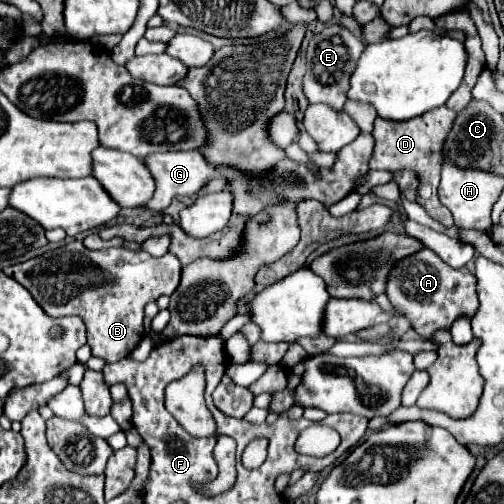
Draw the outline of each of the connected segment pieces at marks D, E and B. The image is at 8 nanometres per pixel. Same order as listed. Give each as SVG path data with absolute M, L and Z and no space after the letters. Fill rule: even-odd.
M438 107L434 111L428 111L426 115L420 115L418 119L408 119L406 123L390 123L388 119L376 119L374 123L374 129L376 133L372 131L372 137L374 137L374 149L373 154L369 162L370 169L374 170L413 170L418 174L422 183L432 183L432 203L424 203L420 199L420 205L436 219L440 221L442 225L446 227L452 227L452 215L448 211L448 207L444 207L440 201L438 201L438 183L440 183L440 161L442 161L442 145L444 145L444 139L452 127L452 121L454 121L456 113L450 111L448 107Z
M324 25L318 29L318 33L310 39L308 45L308 71L304 75L304 95L310 103L326 103L334 109L342 109L346 99L346 91L350 89L350 75L354 73L354 67L358 63L358 55L364 51L364 41L358 39L354 33L350 33L342 25Z
M72 241L60 249L48 251L40 257L34 257L20 265L10 265L4 269L4 273L12 279L16 279L20 285L24 285L36 303L50 315L50 317L64 317L64 315L76 315L86 323L88 329L88 345L92 349L94 357L102 357L108 363L124 359L142 339L144 335L144 307L148 301L156 301L160 295L172 295L176 285L180 282L182 265L176 259L176 255L166 253L162 257L152 257L146 251L130 251L124 247L110 247L100 251L90 251L84 247L82 241Z

